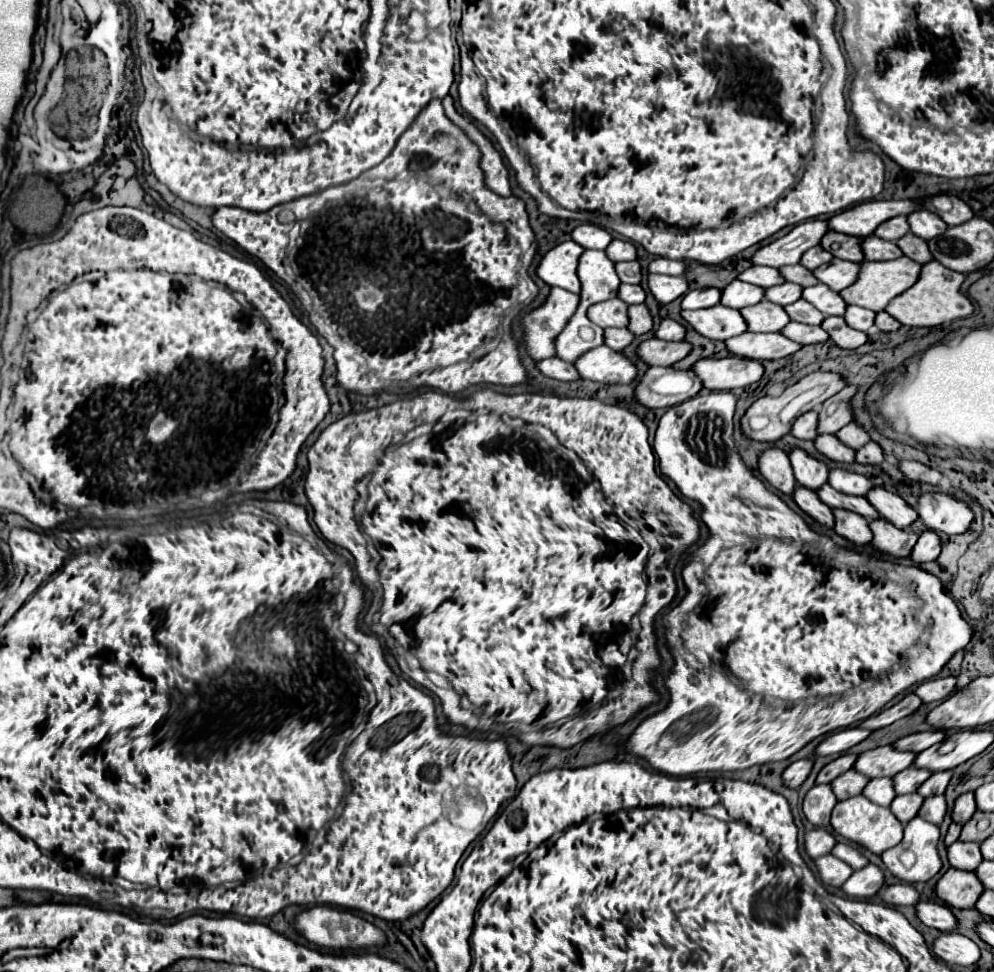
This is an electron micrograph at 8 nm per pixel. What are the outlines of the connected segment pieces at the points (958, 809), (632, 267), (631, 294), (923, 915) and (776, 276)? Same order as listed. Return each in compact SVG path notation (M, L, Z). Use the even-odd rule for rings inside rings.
M964 793L964 795L958 797L958 801L956 801L954 809L952 809L952 819L954 819L954 823L964 825L964 823L968 823L972 819L972 815L976 811L978 811L978 807L976 807L974 793Z
M638 261L616 263L616 271L618 271L622 283L640 283L642 281L642 271L640 271L640 263Z
M622 285L620 291L618 291L618 297L622 301L626 301L628 305L634 305L634 303L644 303L646 293L640 285Z
M920 901L918 907L916 907L916 911L918 911L918 917L920 917L920 921L922 921L924 925L934 927L934 929L938 929L938 931L944 931L944 933L946 933L946 931L956 931L956 927L958 927L956 915L954 915L952 909L946 907L946 905Z
M762 265L748 267L744 273L738 275L738 279L752 283L752 285L760 285L760 287L774 287L774 285L786 283L786 279L782 277L782 273L778 269L770 269L770 267L762 267Z

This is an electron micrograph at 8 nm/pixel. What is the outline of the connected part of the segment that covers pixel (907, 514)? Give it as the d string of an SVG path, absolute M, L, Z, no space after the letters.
M872 487L866 495L866 499L878 509L878 513L886 519L890 519L890 523L894 523L896 527L908 527L912 525L918 515L916 509L912 505L908 505L900 495L882 489L882 487Z

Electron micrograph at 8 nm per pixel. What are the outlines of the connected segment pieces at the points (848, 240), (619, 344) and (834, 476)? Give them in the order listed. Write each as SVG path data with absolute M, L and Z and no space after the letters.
M830 231L826 235L826 239L822 239L822 247L826 251L830 251L838 259L846 259L846 261L854 261L854 263L862 263L864 261L862 237Z
M606 329L606 345L614 351L624 351L634 341L634 335L626 329Z
M840 467L830 471L828 483L832 487L836 487L838 491L848 493L848 495L866 495L866 491L872 487L870 479L866 479L864 475L854 473L854 471L846 471L846 469L840 469Z

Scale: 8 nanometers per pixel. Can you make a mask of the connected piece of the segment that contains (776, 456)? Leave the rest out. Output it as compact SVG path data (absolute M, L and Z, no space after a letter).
M770 447L760 455L760 475L778 491L792 495L796 487L796 477L792 471L790 457L784 449Z

